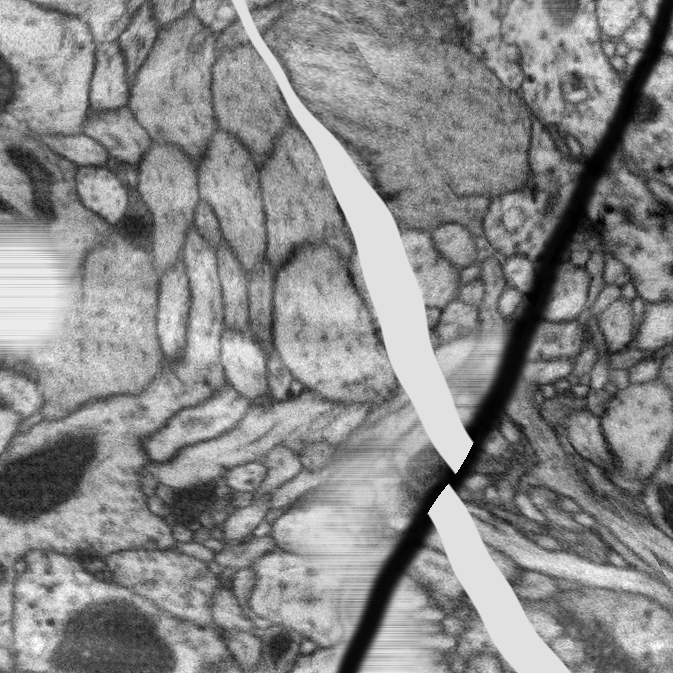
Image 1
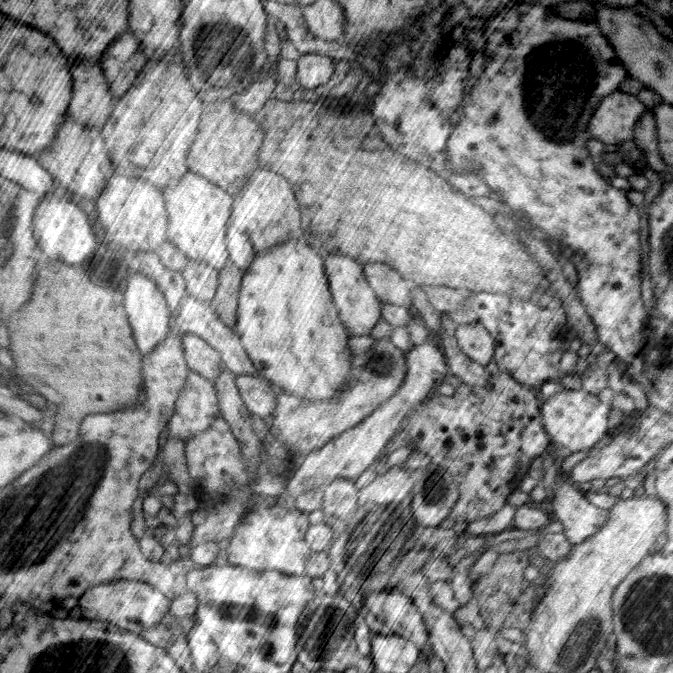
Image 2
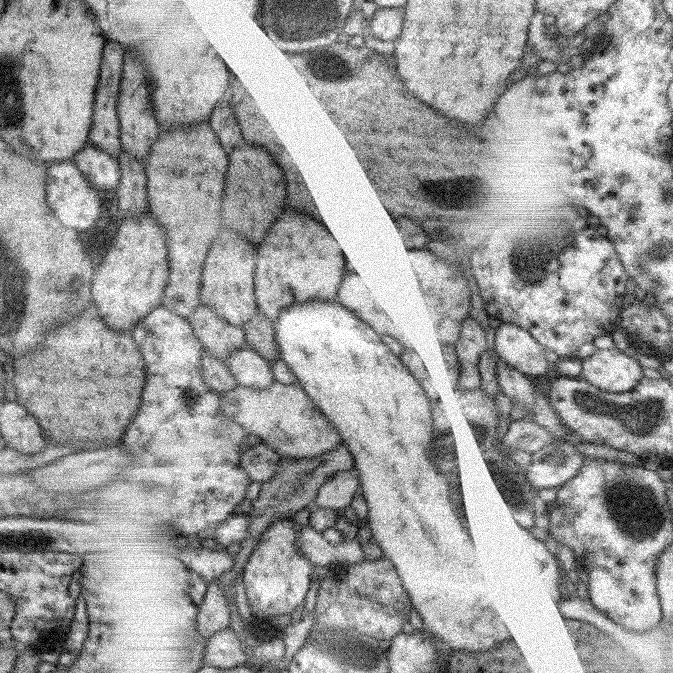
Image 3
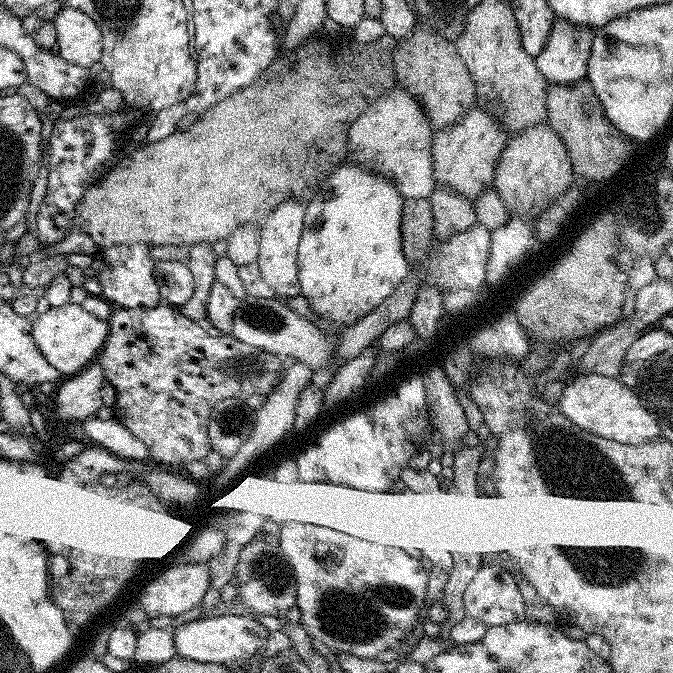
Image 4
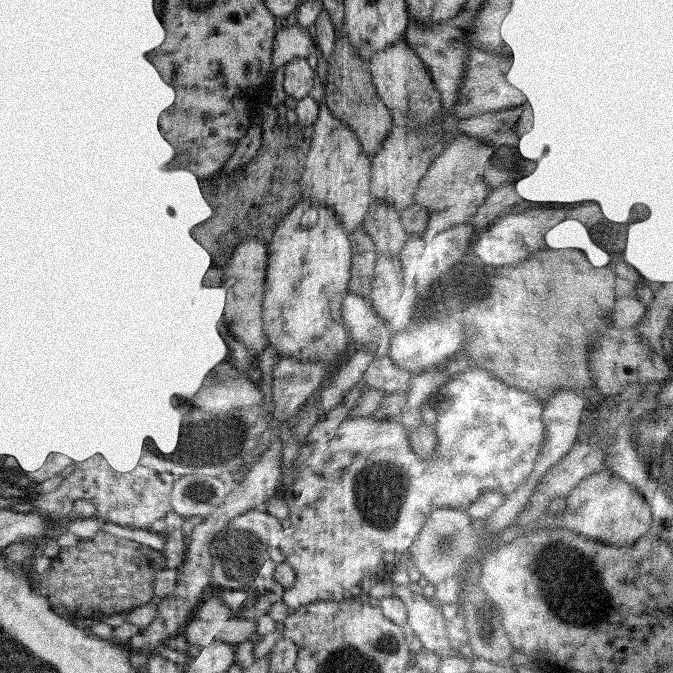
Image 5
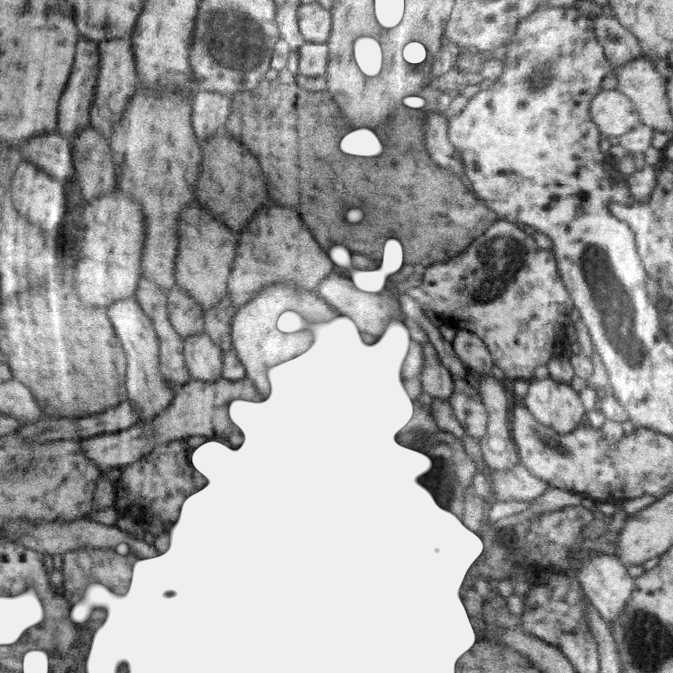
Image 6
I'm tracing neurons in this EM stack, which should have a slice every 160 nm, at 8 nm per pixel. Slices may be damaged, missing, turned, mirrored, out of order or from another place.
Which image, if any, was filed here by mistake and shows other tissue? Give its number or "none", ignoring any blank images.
none

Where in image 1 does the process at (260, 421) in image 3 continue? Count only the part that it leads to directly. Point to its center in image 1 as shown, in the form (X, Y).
(304, 420)

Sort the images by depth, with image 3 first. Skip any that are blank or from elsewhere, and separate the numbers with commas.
3, 6, 1, 2, 4, 5

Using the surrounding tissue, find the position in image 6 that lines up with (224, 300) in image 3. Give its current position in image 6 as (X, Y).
(194, 306)

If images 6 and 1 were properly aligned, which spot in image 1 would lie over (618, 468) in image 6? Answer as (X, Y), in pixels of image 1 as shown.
(621, 335)

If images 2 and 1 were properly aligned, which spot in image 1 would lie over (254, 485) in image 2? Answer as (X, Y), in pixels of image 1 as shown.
(289, 469)

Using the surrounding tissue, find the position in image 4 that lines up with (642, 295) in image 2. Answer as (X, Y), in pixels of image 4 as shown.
(28, 203)

